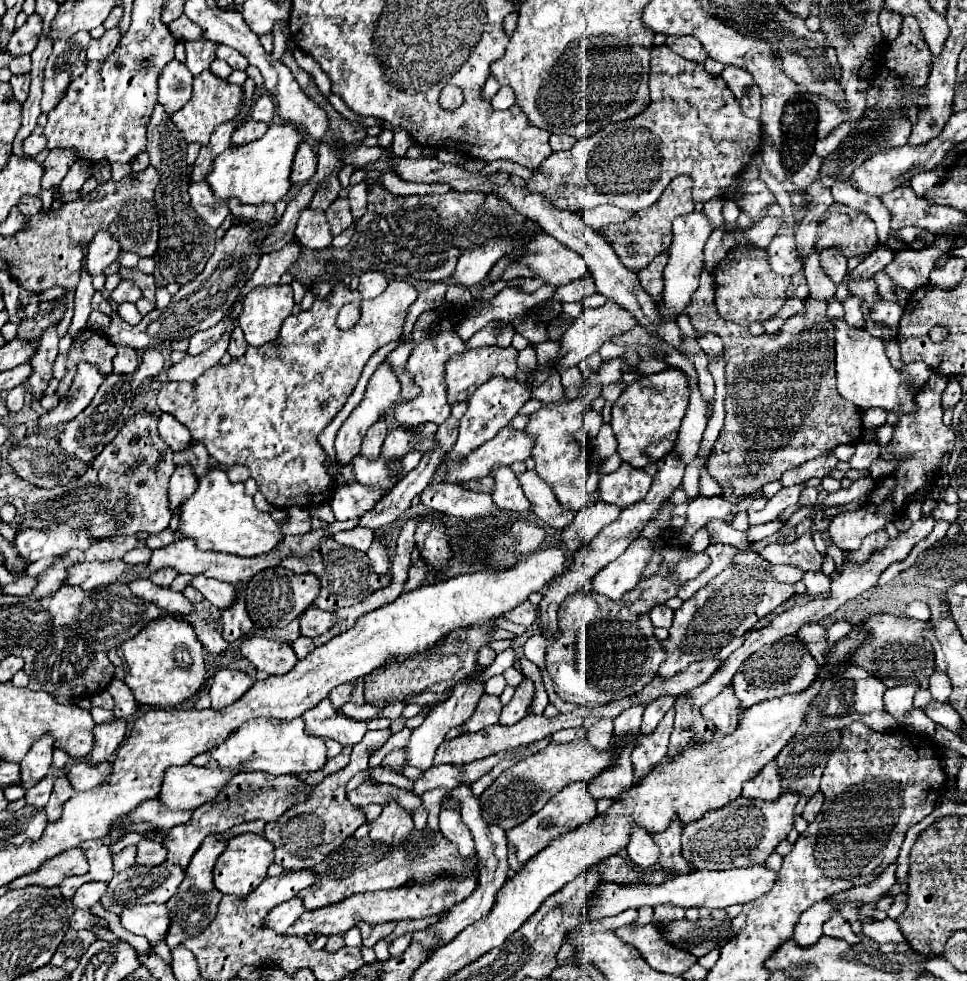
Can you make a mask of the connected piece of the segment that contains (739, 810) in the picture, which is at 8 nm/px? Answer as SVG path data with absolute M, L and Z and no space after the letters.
M782 794L776 802L764 802L764 800L750 800L740 796L732 804L728 804L722 810L714 810L706 814L704 820L686 824L682 828L682 856L688 860L688 864L696 870L730 870L730 868L744 868L750 864L764 864L766 858L776 850L776 846L788 838L788 832L794 828L794 806L798 802L798 794Z

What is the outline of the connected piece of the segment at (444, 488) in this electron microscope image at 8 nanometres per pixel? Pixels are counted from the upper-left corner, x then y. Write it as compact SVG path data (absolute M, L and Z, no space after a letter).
M430 480L430 488L420 494L420 502L436 512L456 516L456 518L476 518L476 516L496 516L496 506L490 494L464 490L458 484L446 484Z

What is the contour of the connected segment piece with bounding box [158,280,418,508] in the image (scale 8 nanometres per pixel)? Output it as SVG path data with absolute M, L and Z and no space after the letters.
M392 280L378 298L358 298L362 306L360 322L350 330L340 330L336 326L336 316L344 304L356 302L356 292L346 288L342 282L336 282L334 292L328 300L316 298L308 312L300 312L296 316L286 318L274 342L268 342L258 348L248 346L242 358L232 360L232 364L228 366L212 366L192 384L164 384L158 392L158 406L162 412L172 414L180 424L184 424L192 432L192 438L202 442L208 454L218 464L248 466L260 492L272 506L320 506L330 500L334 492L334 480L326 474L326 454L316 438L332 422L334 412L340 412L346 404L368 358L380 346L402 336L406 310L416 298L418 292L412 284L404 280Z

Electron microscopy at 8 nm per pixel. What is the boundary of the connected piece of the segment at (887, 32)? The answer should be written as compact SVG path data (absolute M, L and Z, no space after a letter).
M882 8L880 16L878 16L880 28L882 28L882 36L886 40L894 40L900 34L900 24L902 24L902 16L898 12L892 12L888 8Z

